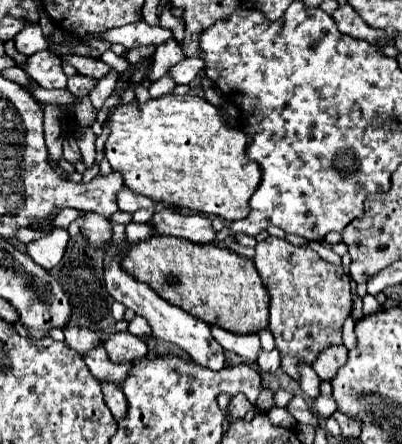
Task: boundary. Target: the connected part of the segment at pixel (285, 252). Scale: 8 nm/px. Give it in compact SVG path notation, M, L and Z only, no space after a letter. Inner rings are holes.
M267 237L265 241L257 243L255 247L255 267L259 271L259 277L263 285L269 291L271 303L269 303L269 329L275 337L275 345L281 353L281 369L291 375L293 379L299 379L297 363L307 361L313 363L317 353L329 345L341 343L341 327L343 321L351 313L351 293L349 293L349 277L341 267L335 267L327 261L323 261L313 249L309 247L295 247L285 239Z

